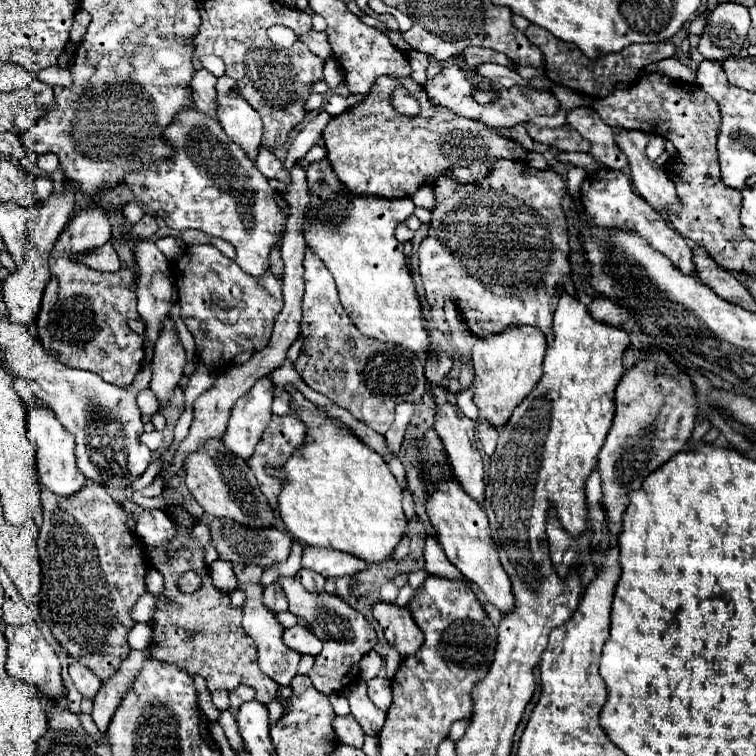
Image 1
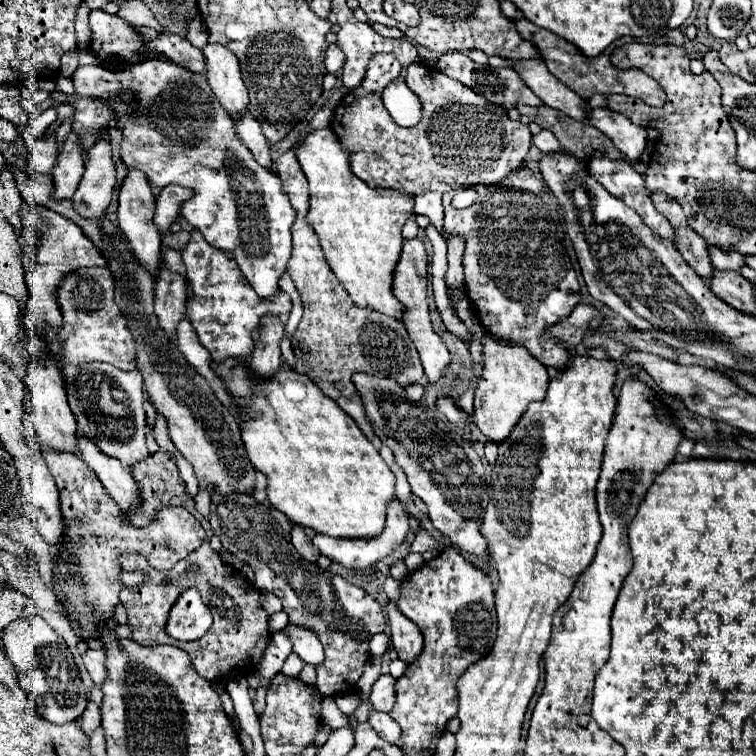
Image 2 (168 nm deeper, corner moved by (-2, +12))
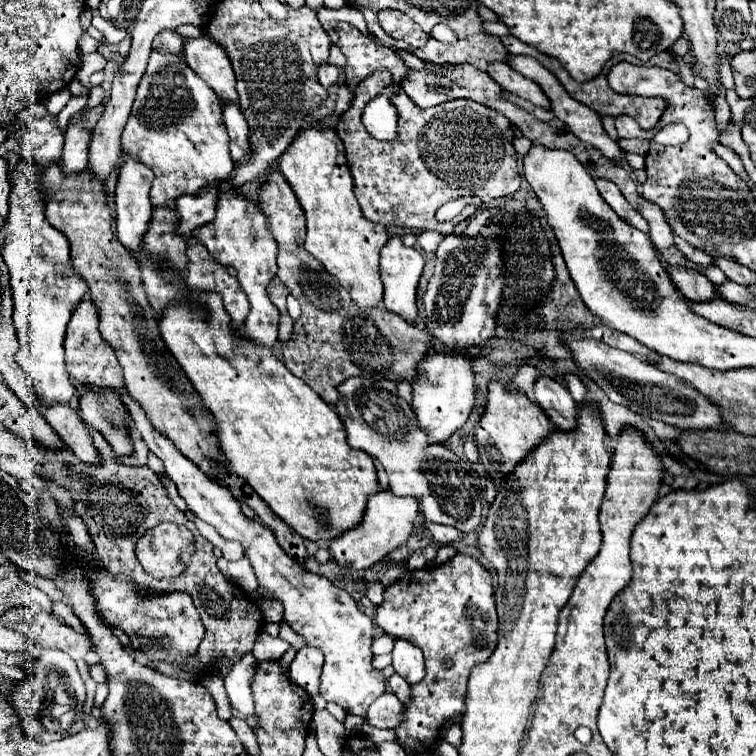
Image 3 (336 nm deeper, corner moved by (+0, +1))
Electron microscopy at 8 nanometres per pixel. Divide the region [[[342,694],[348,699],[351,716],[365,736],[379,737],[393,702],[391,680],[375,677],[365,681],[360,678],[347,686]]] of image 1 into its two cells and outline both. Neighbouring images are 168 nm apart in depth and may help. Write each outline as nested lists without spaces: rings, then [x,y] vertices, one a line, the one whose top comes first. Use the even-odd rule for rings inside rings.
[[[375,677],[367,681],[367,693],[370,701],[379,708],[379,711],[387,713],[393,702],[391,680]]]
[[[361,678],[354,681],[342,691],[342,694],[348,699],[351,716],[357,720],[365,736],[379,737],[386,720],[386,713],[379,711],[379,708],[370,701],[367,681]]]

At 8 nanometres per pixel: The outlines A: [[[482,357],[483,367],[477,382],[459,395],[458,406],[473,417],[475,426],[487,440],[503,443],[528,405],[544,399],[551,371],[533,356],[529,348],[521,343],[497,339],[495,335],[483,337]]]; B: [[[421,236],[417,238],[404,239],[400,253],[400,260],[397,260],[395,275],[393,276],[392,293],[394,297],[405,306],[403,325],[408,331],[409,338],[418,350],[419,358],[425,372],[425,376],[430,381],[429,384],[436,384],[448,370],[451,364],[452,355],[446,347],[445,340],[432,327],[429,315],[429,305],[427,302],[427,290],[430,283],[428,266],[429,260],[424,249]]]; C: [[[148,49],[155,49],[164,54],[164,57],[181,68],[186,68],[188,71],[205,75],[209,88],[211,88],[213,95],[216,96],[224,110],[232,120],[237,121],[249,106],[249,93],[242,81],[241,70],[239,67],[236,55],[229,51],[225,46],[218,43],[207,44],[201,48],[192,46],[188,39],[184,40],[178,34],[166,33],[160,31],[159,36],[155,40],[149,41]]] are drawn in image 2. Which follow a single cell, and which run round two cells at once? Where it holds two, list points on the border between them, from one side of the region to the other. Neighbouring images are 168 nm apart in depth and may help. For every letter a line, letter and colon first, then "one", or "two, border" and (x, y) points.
A: two, border (474, 384), (474, 409), (472, 415)
B: one
C: two, border (200, 48), (206, 64), (205, 74)

